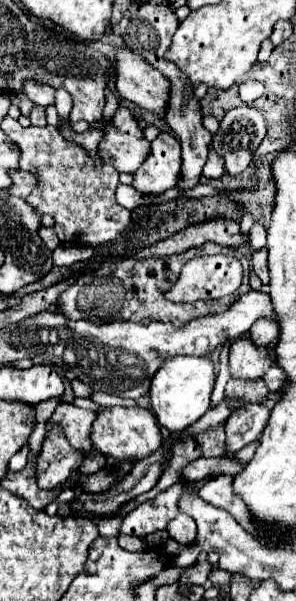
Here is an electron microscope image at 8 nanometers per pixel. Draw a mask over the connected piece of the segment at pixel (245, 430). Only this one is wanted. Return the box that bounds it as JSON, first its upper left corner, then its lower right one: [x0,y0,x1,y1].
[222,391,280,459]

